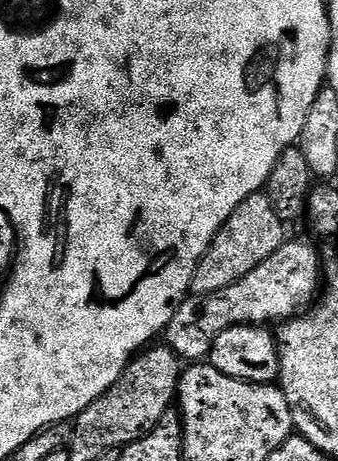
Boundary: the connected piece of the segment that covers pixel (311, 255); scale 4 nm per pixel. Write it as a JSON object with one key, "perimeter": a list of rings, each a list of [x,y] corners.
{"perimeter":[[[285,240],[282,247],[278,247],[278,251],[274,251],[274,255],[270,255],[270,259],[266,259],[266,263],[260,263],[258,267],[254,267],[254,271],[250,271],[250,275],[244,275],[242,279],[238,279],[238,283],[230,283],[230,287],[222,287],[222,291],[214,291],[214,295],[189,295],[184,298],[184,302],[174,311],[174,319],[170,319],[166,330],[166,345],[173,350],[184,363],[200,363],[207,358],[208,352],[214,347],[214,339],[218,339],[218,335],[222,335],[222,331],[226,331],[230,327],[238,327],[239,325],[259,325],[261,327],[271,326],[271,321],[275,323],[283,323],[291,321],[293,317],[299,317],[317,300],[318,294],[322,289],[322,266],[320,264],[319,248],[311,240],[308,241],[292,241]]]}

